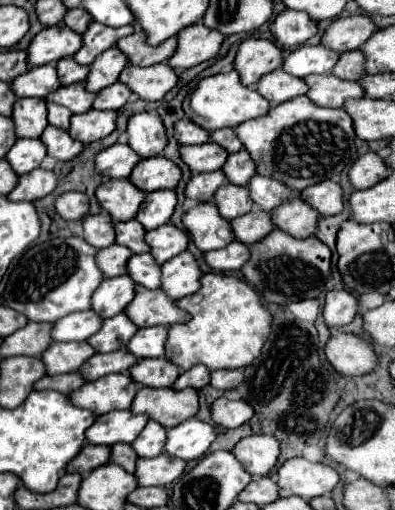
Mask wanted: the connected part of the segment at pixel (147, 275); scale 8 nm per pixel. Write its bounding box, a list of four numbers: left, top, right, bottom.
[127,254,161,290]

